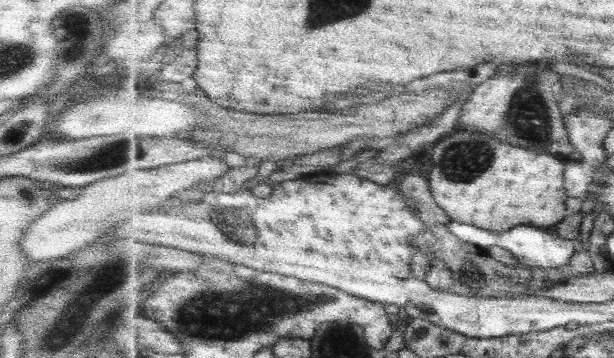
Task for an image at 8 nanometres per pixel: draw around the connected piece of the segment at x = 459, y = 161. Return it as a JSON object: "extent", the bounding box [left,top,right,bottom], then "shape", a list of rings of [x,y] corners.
{"extent":[428,132,569,233],"shape":[[[456,132],[438,142],[432,153],[433,163],[428,174],[430,187],[436,202],[451,221],[503,233],[517,225],[553,227],[569,216],[565,203],[569,195],[563,189],[563,171],[567,163],[561,161],[562,157],[533,153],[482,133]]]}

